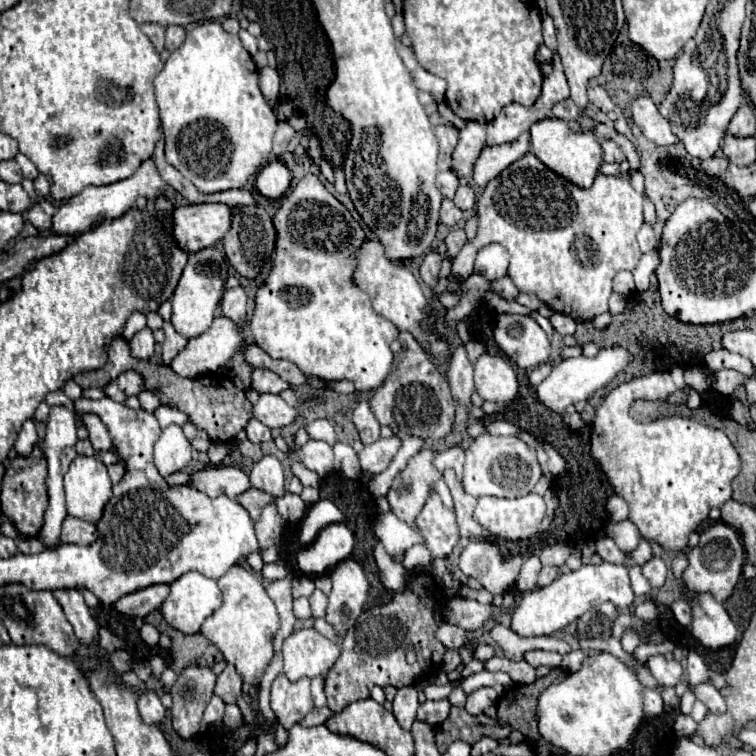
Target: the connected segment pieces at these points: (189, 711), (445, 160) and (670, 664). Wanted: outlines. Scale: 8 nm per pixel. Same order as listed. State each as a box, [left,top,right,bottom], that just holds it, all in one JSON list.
[[172,666,216,738],[436,124,458,168],[646,654,682,686]]

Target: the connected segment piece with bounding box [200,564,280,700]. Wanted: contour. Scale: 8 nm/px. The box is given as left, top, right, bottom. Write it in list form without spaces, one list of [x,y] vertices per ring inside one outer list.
[[[236,564],[218,578],[224,592],[224,604],[202,624],[202,634],[224,654],[224,660],[236,668],[242,678],[242,694],[246,700],[258,696],[262,676],[274,658],[274,636],[280,628],[274,602],[268,598],[262,580],[252,570]]]

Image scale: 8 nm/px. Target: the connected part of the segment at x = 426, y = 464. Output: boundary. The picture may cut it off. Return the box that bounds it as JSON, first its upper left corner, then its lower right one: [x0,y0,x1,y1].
[388,448,442,526]

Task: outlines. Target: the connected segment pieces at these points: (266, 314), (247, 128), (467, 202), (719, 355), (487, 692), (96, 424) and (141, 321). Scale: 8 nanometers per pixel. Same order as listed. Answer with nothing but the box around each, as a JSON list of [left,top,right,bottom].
[[250,174,398,392],[154,20,278,194],[454,184,474,210],[704,348,754,376],[466,688,498,714],[78,414,112,450],[124,312,146,340]]

